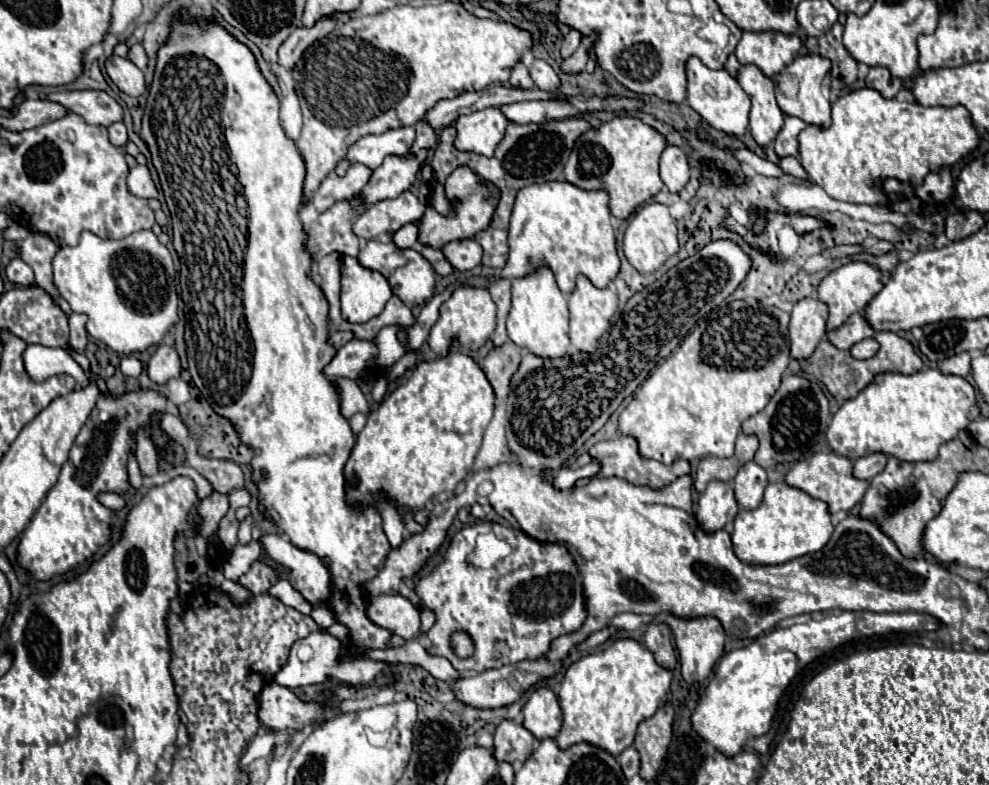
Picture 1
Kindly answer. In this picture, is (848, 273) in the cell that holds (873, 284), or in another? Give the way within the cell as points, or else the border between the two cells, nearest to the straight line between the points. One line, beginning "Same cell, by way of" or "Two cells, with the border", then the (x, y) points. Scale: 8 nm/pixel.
Same cell, by way of (863, 270)

